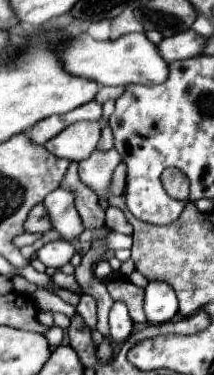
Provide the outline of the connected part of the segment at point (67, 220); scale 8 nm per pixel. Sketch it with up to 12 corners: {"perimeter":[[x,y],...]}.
{"perimeter":[[64,187],[46,195],[52,229],[66,241],[84,231],[74,193]]}

